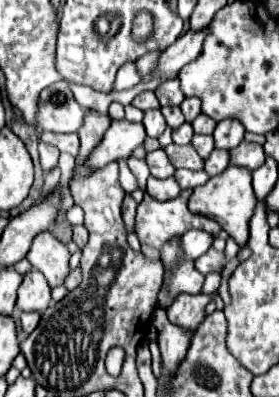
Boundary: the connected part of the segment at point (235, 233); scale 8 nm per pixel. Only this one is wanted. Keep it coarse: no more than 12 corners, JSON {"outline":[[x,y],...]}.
{"outline":[[228,166],[194,188],[188,208],[242,246],[258,200],[252,172]]}

